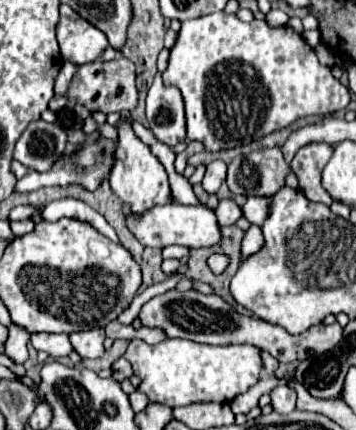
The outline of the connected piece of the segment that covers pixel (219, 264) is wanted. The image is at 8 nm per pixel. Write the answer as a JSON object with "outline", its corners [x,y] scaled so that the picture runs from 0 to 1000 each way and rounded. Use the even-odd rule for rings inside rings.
{"outline":[[[604,586],[604,591],[593,591],[581,600],[581,619],[593,623],[598,637],[626,637],[638,628],[638,619],[643,619],[643,595]]]}

